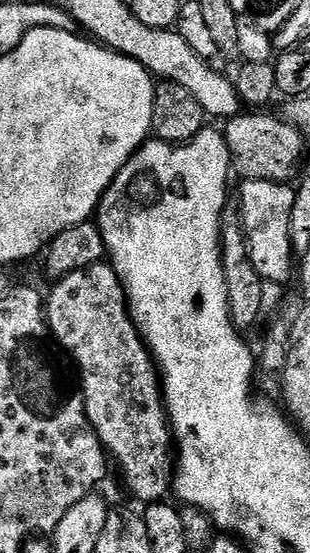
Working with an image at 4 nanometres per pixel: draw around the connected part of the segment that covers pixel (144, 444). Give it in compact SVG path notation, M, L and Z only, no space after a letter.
M99 262L61 276L55 282L52 293L46 296L44 319L48 322L51 339L67 353L78 373L78 387L84 398L84 416L111 463L120 467L129 494L141 500L144 506L163 501L174 484L172 429L164 406L158 369L148 345L141 339L140 331L132 321L120 276L111 263Z

